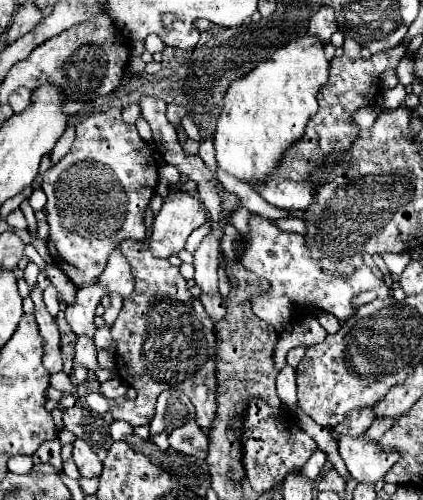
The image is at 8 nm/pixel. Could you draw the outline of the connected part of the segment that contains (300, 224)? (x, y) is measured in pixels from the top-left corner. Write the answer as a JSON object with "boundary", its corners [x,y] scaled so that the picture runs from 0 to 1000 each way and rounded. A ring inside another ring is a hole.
{"boundary":[[[655,438],[655,454],[674,458],[674,462],[697,462],[697,466],[712,466],[721,470],[726,466],[726,446],[716,438]]]}

